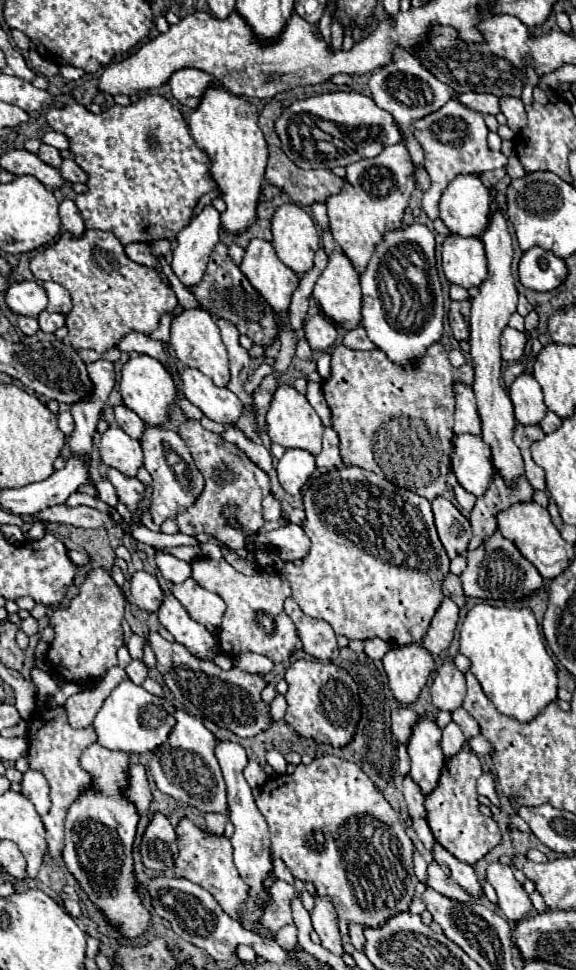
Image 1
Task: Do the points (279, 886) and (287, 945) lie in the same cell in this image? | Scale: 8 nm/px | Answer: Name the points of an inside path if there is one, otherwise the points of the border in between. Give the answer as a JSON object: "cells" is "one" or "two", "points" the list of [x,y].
{"cells":"two","points":[[275,938],[280,929],[285,928],[286,925],[294,924]]}

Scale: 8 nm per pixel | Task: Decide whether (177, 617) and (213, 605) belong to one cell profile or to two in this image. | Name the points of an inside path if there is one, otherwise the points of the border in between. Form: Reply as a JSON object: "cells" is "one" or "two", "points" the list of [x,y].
{"cells":"two","points":[[172,591],[174,597],[182,603],[188,615],[194,621],[204,625],[212,635],[216,636]]}

